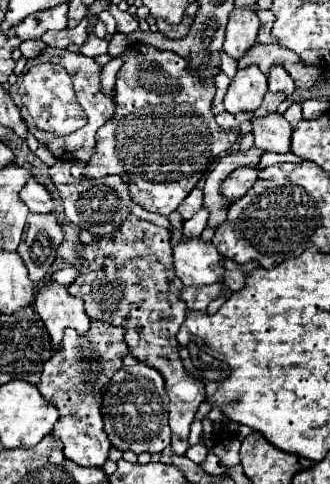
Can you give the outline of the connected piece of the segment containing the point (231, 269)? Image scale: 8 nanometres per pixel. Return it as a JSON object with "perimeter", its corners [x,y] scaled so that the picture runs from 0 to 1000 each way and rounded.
{"perimeter":[[[673,531],[673,552],[685,556],[685,572],[679,572],[679,589],[697,597],[697,601],[727,601],[739,593],[739,572],[752,560],[776,556],[782,543],[776,539],[758,539],[745,548],[721,548],[697,535],[679,535]]]}

